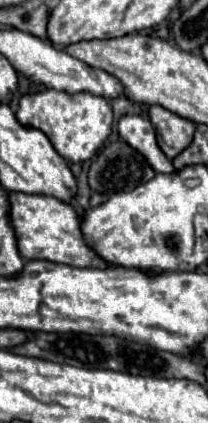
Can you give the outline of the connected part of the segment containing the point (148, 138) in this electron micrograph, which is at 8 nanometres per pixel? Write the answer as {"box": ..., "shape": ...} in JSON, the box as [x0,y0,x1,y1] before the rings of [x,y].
{"box":[118,115,174,173],"shape":[[[124,115],[118,121],[118,131],[130,147],[148,157],[148,163],[152,169],[156,169],[156,173],[174,173],[174,165],[160,151],[156,143],[156,131],[148,119],[140,115]]]}

